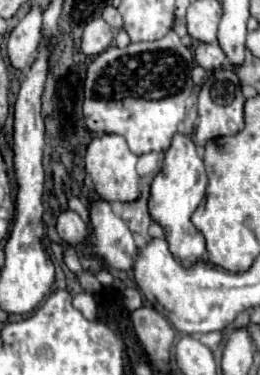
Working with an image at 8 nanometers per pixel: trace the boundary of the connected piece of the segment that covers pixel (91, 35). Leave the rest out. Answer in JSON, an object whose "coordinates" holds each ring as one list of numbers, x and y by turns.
{"coordinates":[[95,17,87,21,83,39,81,39,81,53,85,55,99,55,113,43,113,29,107,25,103,17]]}

